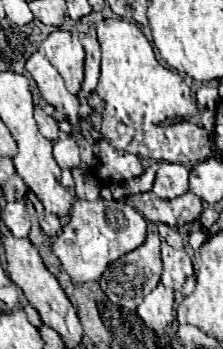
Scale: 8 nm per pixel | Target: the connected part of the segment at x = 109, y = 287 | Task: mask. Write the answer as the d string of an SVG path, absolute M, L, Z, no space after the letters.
M148 232L142 246L136 250L120 256L116 262L112 262L106 272L100 278L100 286L104 294L110 298L112 304L122 306L126 310L136 310L144 298L144 282L148 278L160 278L162 274L162 260L160 260L160 238L156 232Z

